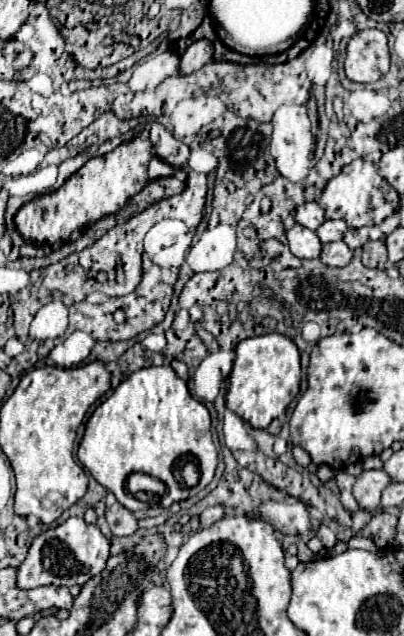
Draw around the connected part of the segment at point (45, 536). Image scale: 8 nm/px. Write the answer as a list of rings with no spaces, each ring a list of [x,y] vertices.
[[[70,517],[60,525],[42,531],[30,543],[26,559],[18,565],[16,585],[24,591],[42,585],[84,585],[90,577],[98,575],[106,567],[110,555],[110,539],[102,535],[96,525],[88,525],[84,519]]]

